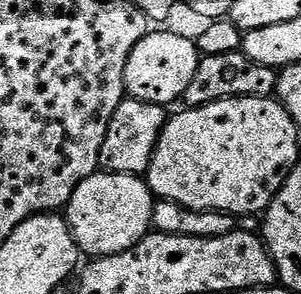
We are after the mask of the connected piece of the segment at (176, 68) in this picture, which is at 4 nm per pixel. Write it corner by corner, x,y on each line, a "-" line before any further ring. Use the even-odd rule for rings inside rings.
163,29
151,30
132,49
126,66
126,94
145,103
178,103
196,74
200,52
197,42
176,37

